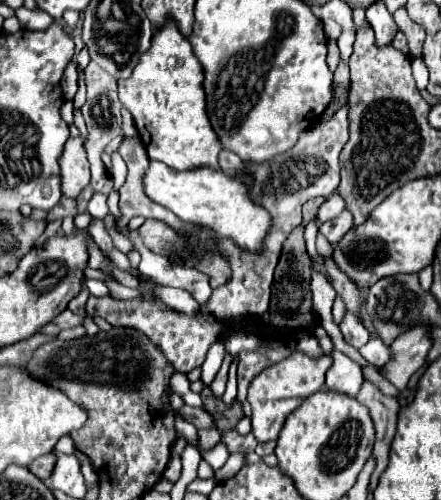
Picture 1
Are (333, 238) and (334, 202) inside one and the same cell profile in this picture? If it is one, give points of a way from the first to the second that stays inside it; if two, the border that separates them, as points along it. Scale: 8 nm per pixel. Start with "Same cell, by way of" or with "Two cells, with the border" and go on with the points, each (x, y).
Two cells, with the border (318, 226), (325, 224), (327, 221), (332, 221), (333, 219), (336, 219), (346, 208)

